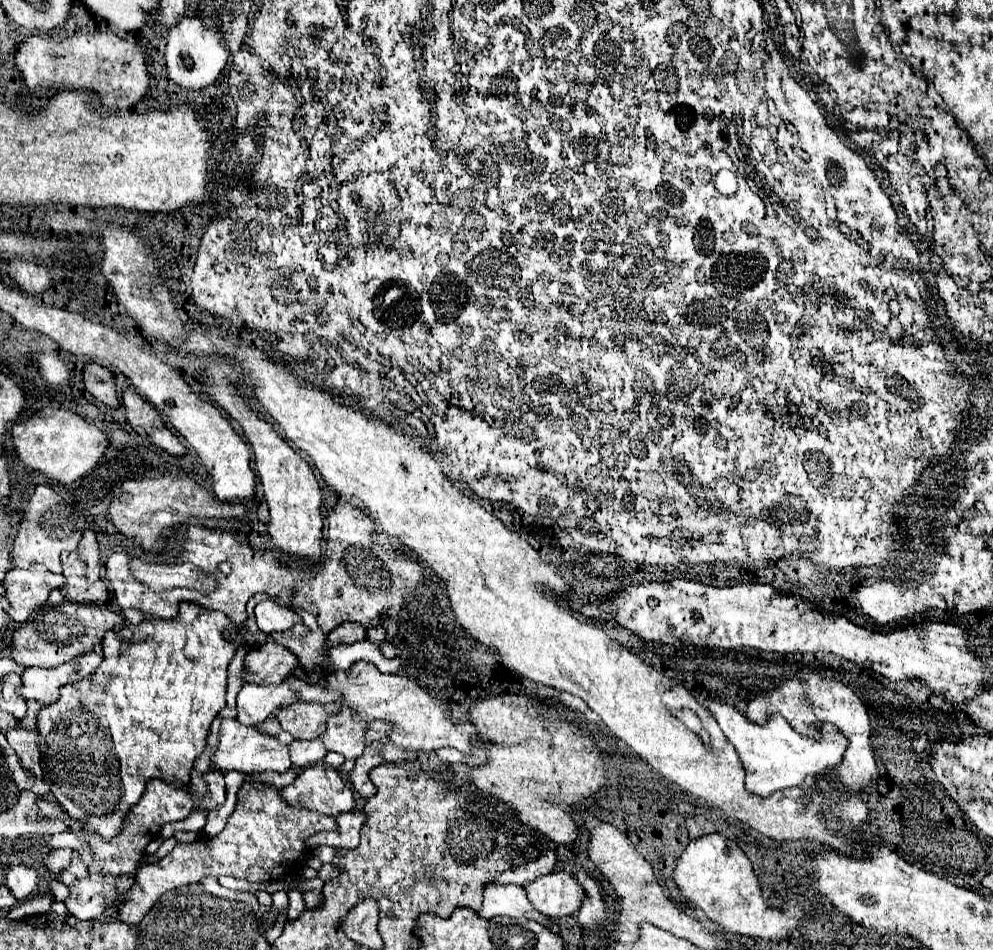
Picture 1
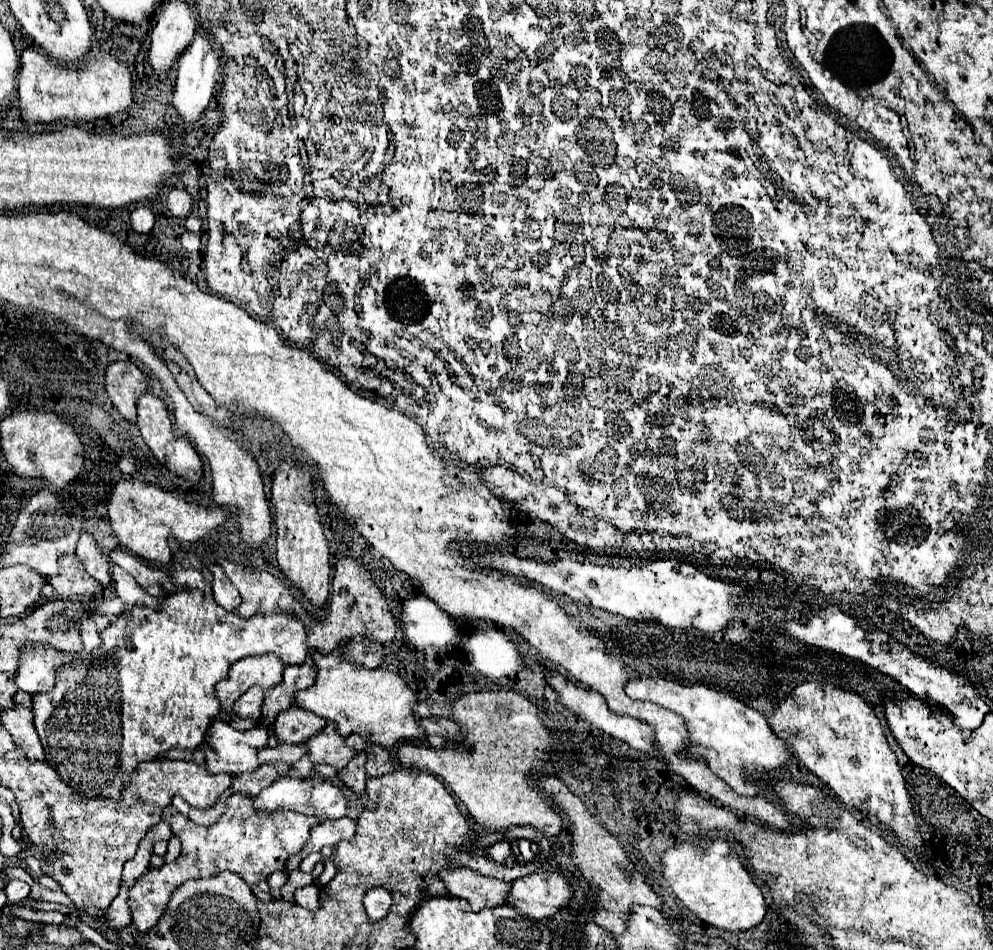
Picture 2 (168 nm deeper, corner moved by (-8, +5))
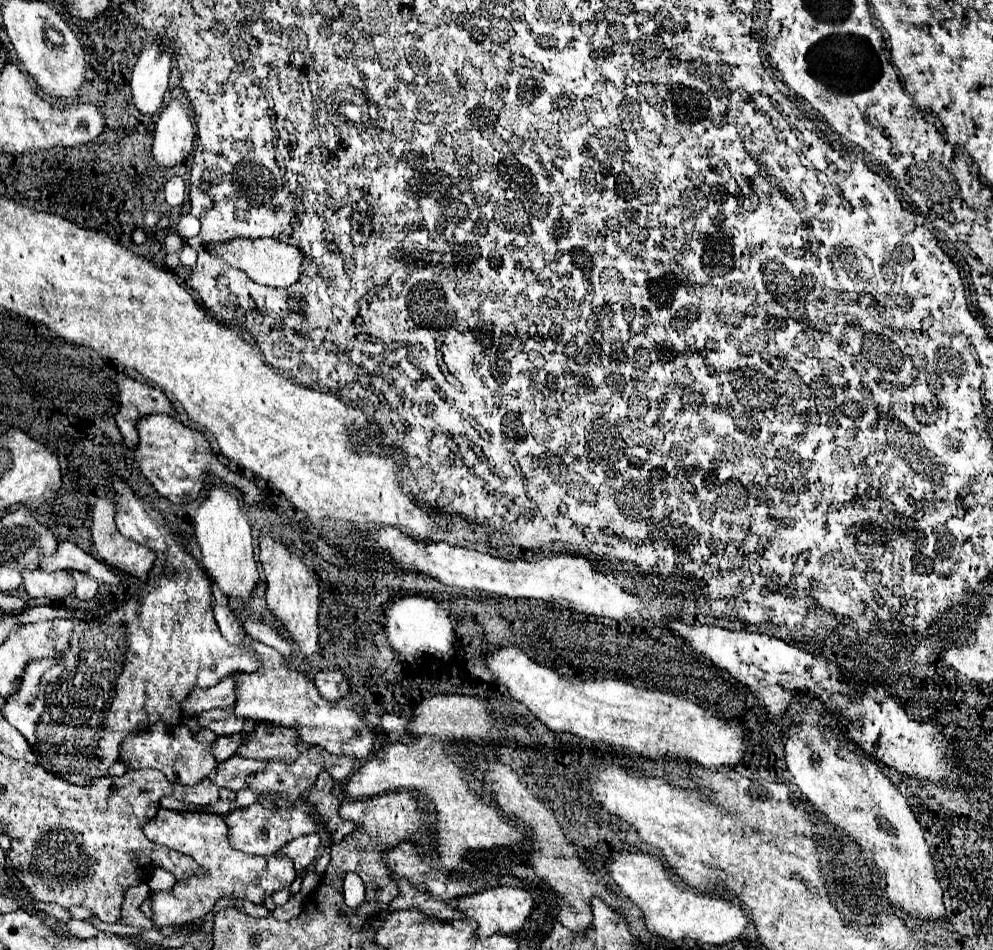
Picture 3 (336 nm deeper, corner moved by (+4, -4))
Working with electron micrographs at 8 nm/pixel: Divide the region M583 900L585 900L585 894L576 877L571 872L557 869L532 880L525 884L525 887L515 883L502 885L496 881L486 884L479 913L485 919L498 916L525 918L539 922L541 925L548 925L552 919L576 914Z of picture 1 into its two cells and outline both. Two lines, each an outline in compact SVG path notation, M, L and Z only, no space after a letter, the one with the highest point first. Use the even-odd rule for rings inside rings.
M561 869L532 880L524 889L535 910L550 920L576 914L585 900L576 877Z
M494 881L486 884L479 913L485 919L502 916L534 920L541 925L551 922L550 918L543 916L531 905L524 886L515 883L502 885Z

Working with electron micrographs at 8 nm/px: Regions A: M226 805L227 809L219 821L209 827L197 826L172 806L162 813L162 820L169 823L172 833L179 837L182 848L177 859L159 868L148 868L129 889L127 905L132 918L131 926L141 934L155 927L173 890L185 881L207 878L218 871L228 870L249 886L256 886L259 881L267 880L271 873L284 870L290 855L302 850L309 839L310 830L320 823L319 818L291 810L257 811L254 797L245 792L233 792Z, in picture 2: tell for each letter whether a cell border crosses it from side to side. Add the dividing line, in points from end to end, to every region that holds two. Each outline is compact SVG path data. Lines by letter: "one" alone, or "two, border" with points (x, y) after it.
A: one

